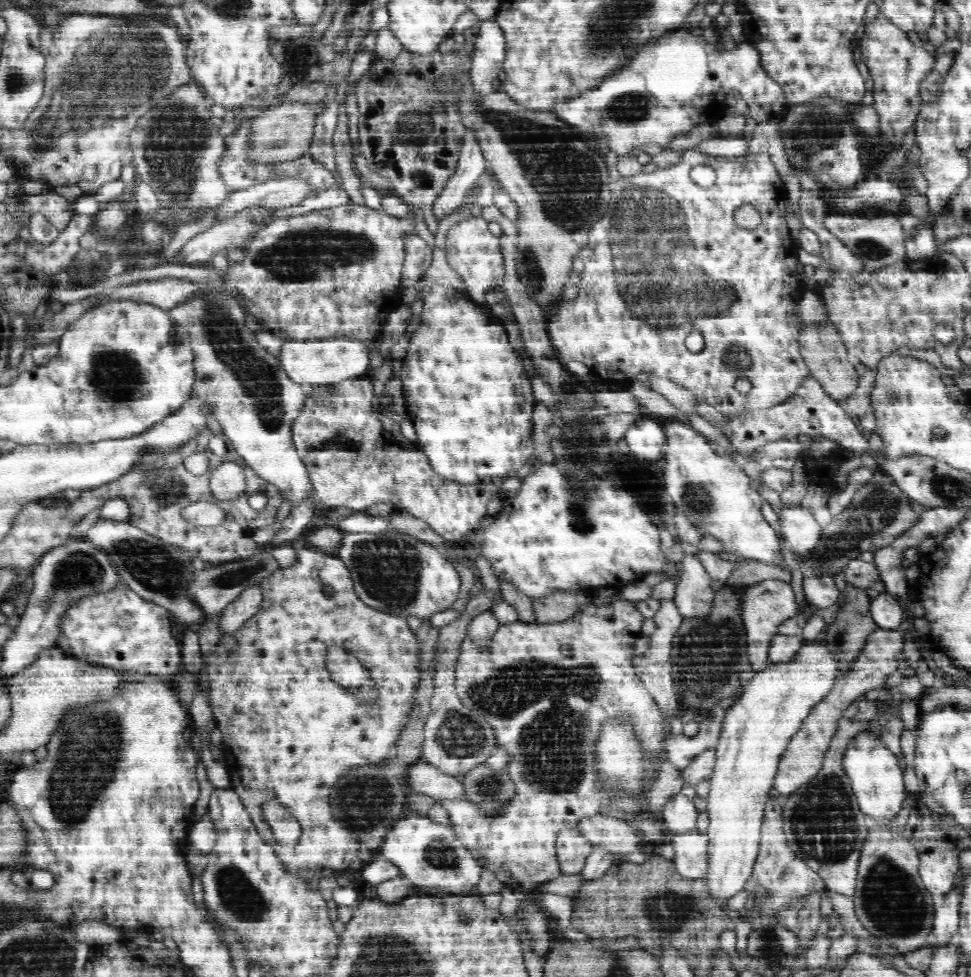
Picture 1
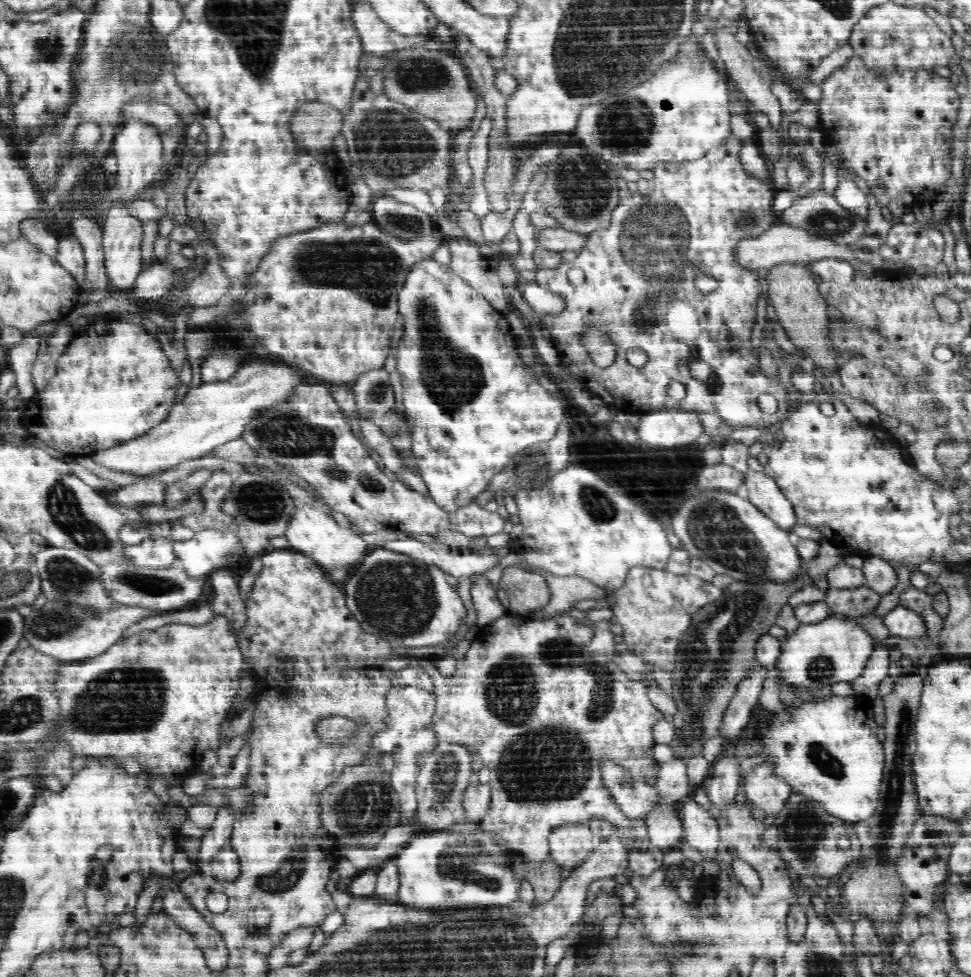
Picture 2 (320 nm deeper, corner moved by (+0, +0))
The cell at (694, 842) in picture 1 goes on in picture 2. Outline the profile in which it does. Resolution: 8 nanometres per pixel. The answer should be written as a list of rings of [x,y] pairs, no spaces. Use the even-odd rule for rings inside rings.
[[[686,798],[679,805],[683,824],[683,838],[696,848],[706,860],[715,858],[719,842],[718,821],[693,798]]]

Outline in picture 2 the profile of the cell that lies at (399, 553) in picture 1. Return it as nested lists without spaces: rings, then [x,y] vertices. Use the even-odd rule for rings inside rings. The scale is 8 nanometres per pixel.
[[[372,547],[362,562],[342,584],[346,607],[352,611],[360,630],[392,639],[395,646],[422,648],[450,640],[466,616],[457,590],[444,578],[443,571],[422,560]]]

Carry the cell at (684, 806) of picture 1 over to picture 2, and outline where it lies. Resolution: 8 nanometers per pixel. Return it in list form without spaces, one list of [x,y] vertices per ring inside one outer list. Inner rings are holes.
[[[652,811],[644,822],[650,847],[671,850],[683,838],[683,824],[676,811]]]

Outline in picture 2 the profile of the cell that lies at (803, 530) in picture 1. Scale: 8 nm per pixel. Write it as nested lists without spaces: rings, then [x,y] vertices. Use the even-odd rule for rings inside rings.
[[[749,470],[743,484],[743,491],[747,492],[750,502],[758,507],[780,529],[791,536],[792,528],[798,524],[793,504],[777,485],[777,482],[764,472]]]

